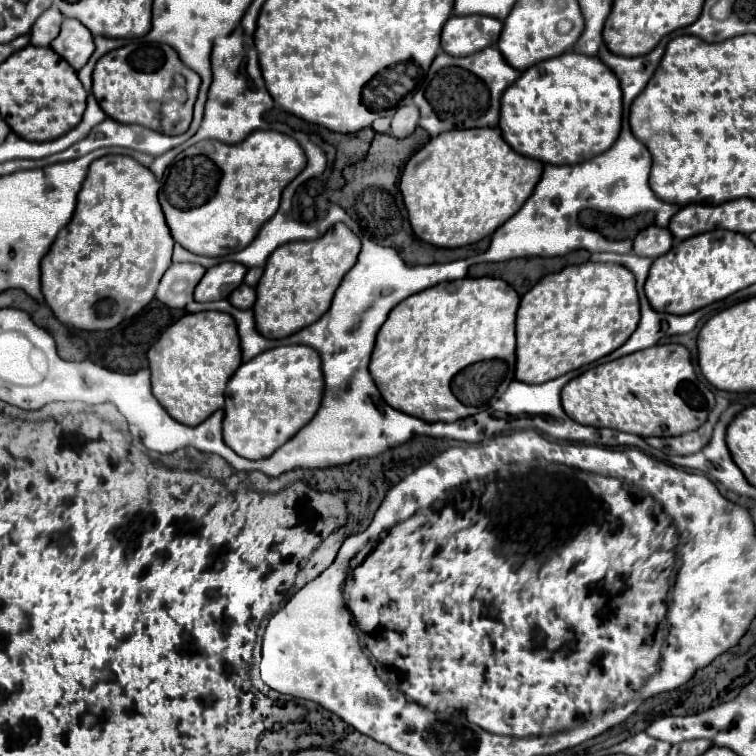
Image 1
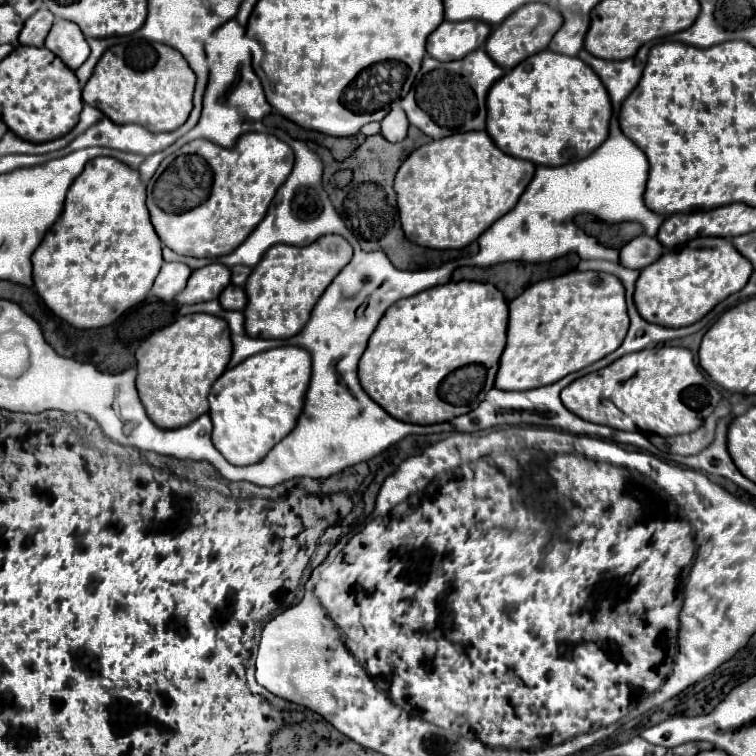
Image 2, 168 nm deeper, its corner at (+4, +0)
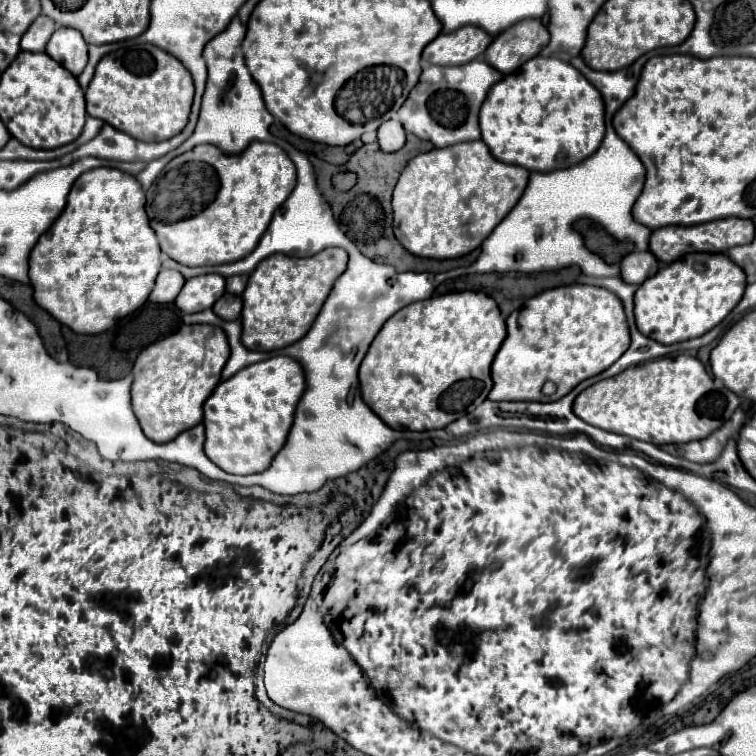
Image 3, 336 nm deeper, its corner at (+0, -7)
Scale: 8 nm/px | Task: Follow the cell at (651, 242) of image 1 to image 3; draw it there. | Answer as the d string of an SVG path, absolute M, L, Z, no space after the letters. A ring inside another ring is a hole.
M631 252L621 260L621 278L629 284L641 284L649 276L657 274L659 262L653 252Z

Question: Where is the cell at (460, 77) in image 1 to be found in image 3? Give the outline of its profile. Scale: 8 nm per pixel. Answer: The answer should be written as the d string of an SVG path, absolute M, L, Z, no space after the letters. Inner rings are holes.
M477 58L473 62L467 62L463 66L427 66L419 78L419 84L413 88L413 92L409 94L409 98L405 100L405 104L399 108L399 120L403 124L405 130L413 132L415 136L419 136L421 140L429 140L439 148L445 146L453 146L457 142L469 142L469 140L479 140L481 138L481 130L479 130L479 110L481 104L489 92L489 88L493 84L497 84L497 80L501 80L501 72L497 72L495 68L489 68L489 64L485 64L483 58Z

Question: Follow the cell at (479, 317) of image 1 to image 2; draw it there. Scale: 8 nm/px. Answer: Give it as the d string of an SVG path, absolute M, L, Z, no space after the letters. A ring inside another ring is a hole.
M459 281L421 291L397 301L379 321L359 361L361 387L377 405L399 421L417 425L451 421L475 409L485 399L485 393L493 389L499 357L505 349L505 333L507 301L491 283Z

